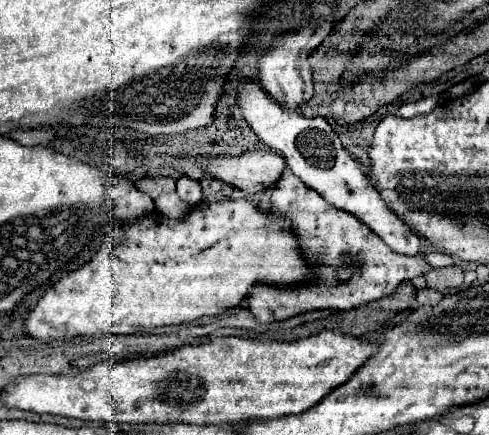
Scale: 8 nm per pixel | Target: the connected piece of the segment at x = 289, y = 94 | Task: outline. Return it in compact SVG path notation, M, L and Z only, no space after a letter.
M329 26L323 28L303 28L295 34L285 34L285 36L275 36L273 48L269 50L257 50L261 56L259 60L259 72L261 72L261 84L265 92L281 106L289 110L297 110L303 106L305 100L311 100L314 93L314 81L312 69L307 61L309 54L325 40L325 36L331 32Z

